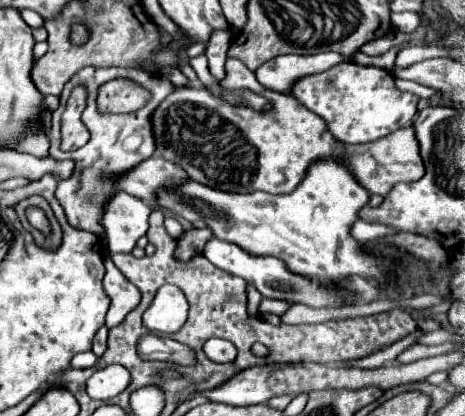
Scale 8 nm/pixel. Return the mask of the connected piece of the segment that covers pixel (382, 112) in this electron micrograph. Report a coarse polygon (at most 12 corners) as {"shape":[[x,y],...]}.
{"shape":[[341,62],[291,86],[335,140],[411,124],[419,98],[389,70]]}

